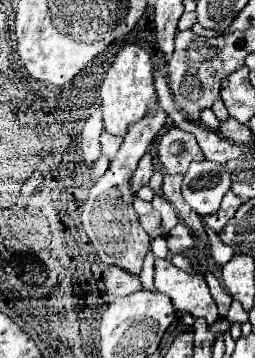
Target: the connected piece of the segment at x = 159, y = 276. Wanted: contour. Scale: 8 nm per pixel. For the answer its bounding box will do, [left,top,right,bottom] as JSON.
[154,259,218,325]

